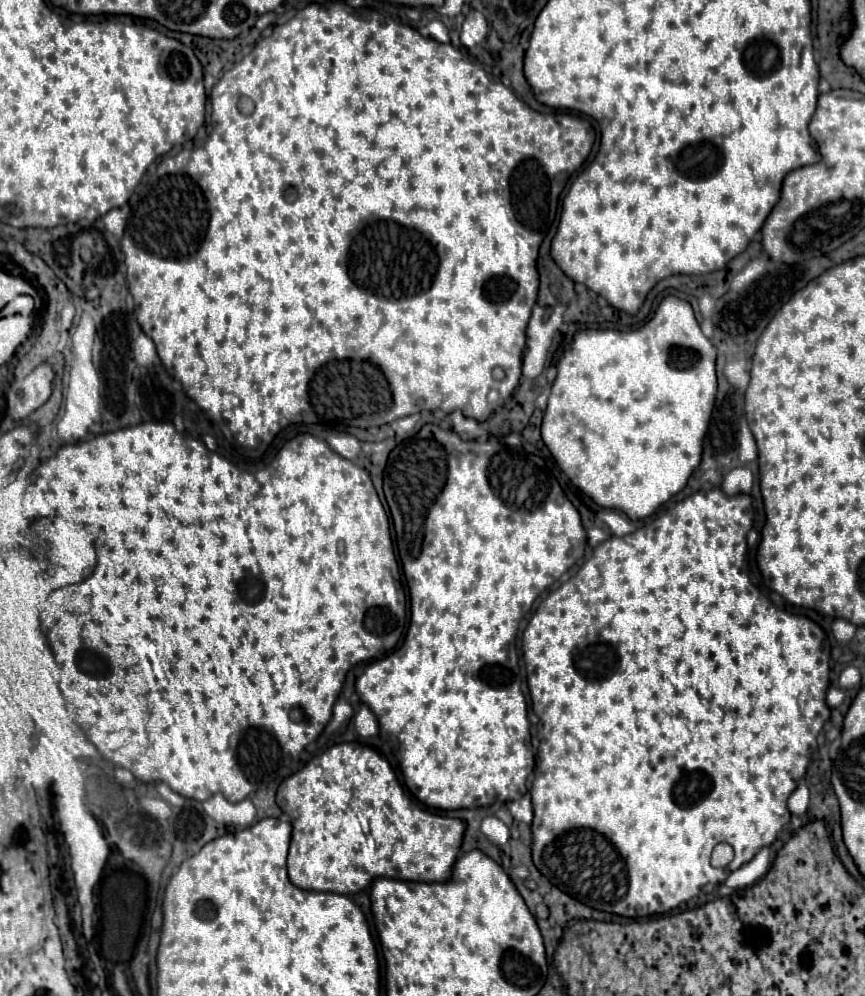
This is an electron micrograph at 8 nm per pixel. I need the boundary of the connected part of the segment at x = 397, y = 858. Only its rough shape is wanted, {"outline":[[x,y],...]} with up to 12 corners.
{"outline":[[361,743],[277,789],[289,879],[357,895],[449,881],[465,821]]}

